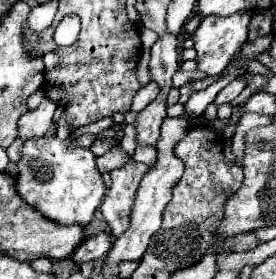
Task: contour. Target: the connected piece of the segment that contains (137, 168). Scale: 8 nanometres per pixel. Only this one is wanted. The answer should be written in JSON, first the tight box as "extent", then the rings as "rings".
{"extent":[99,161,149,237],"rings":[[[131,161],[127,165],[111,171],[113,185],[107,191],[105,201],[101,203],[99,209],[101,209],[103,219],[109,223],[111,233],[115,237],[119,237],[127,229],[127,225],[129,225],[131,205],[133,205],[137,187],[139,187],[143,175],[147,173],[147,169],[149,169],[147,165]]]}

